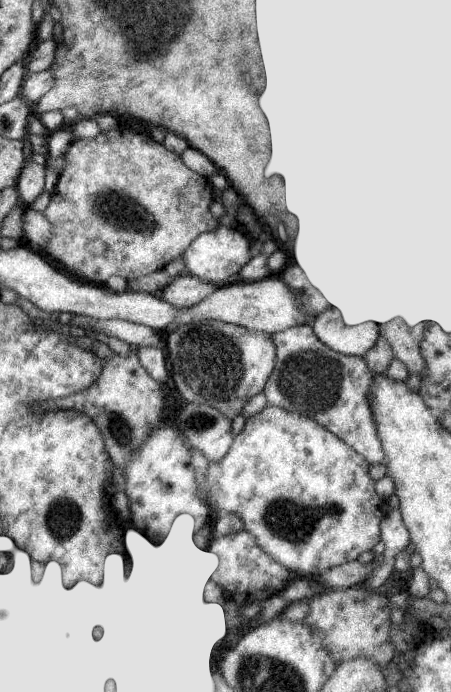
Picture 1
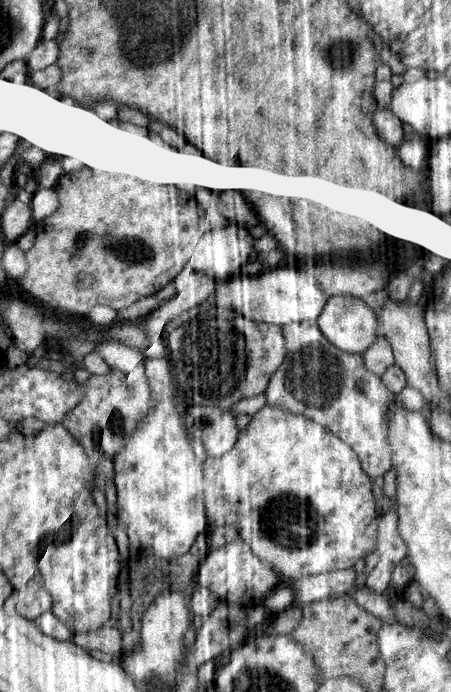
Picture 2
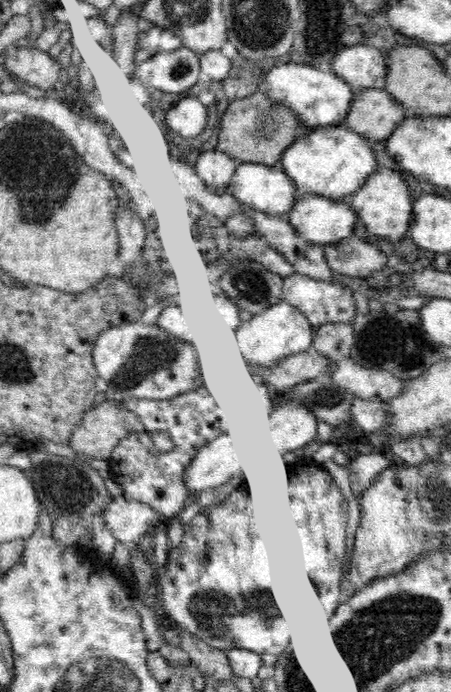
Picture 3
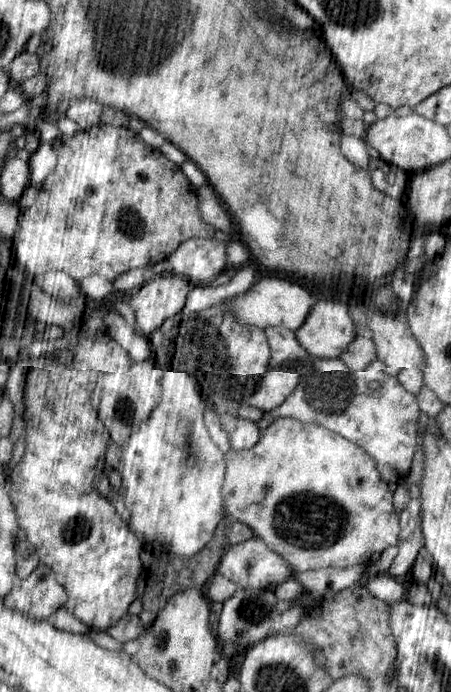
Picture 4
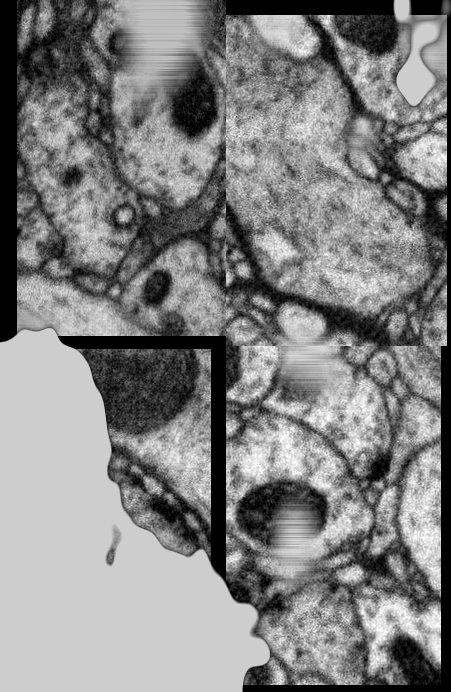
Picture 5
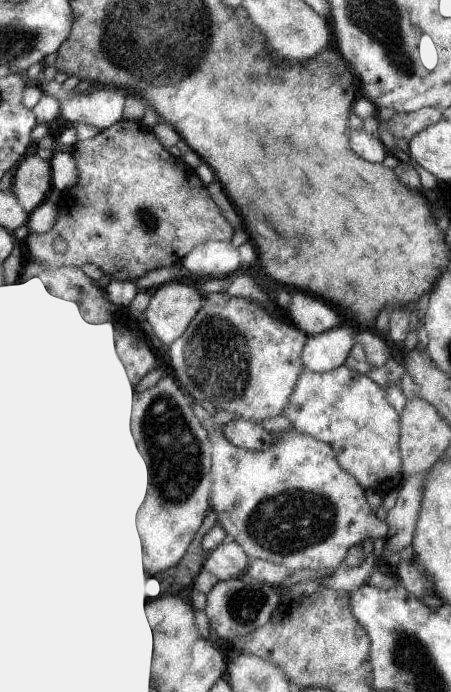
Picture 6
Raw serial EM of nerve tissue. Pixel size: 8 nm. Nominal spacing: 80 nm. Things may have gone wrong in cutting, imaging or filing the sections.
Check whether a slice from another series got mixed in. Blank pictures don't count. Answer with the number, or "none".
3

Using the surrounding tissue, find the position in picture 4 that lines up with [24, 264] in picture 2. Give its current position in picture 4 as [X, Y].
[22, 224]

